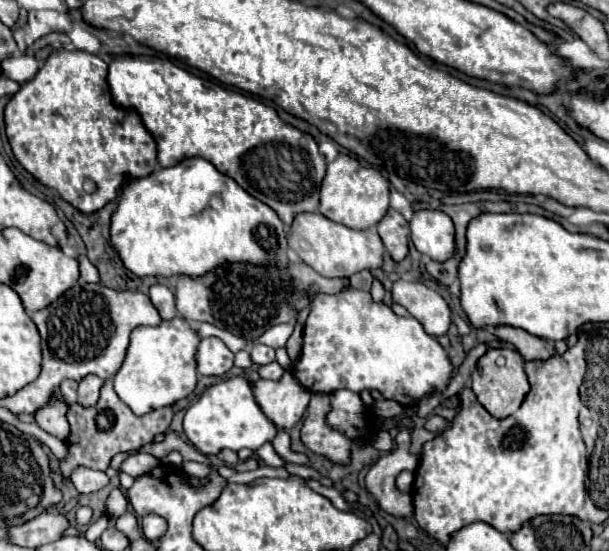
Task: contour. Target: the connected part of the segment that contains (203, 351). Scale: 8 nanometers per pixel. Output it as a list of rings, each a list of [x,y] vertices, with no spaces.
[[[219,337],[201,339],[197,349],[197,371],[201,375],[225,375],[233,367],[235,355],[227,349],[227,345]]]

